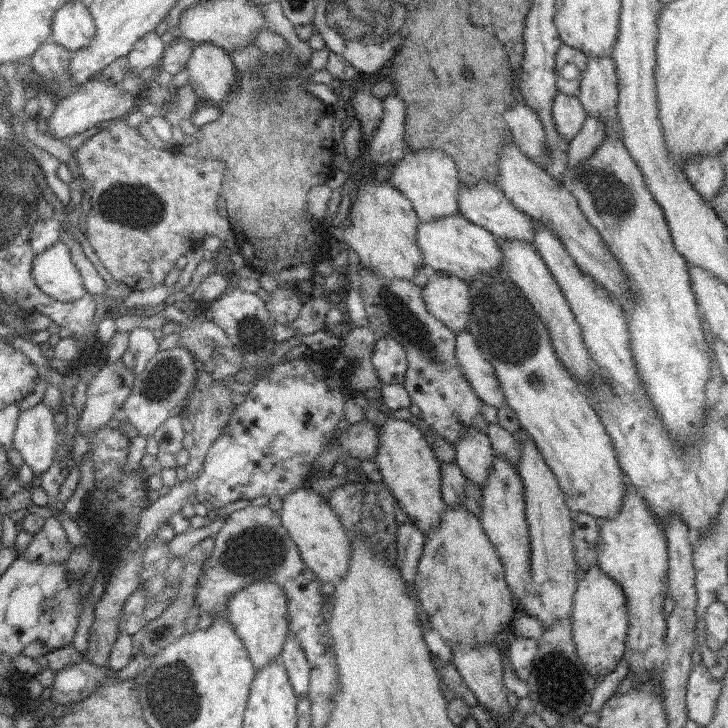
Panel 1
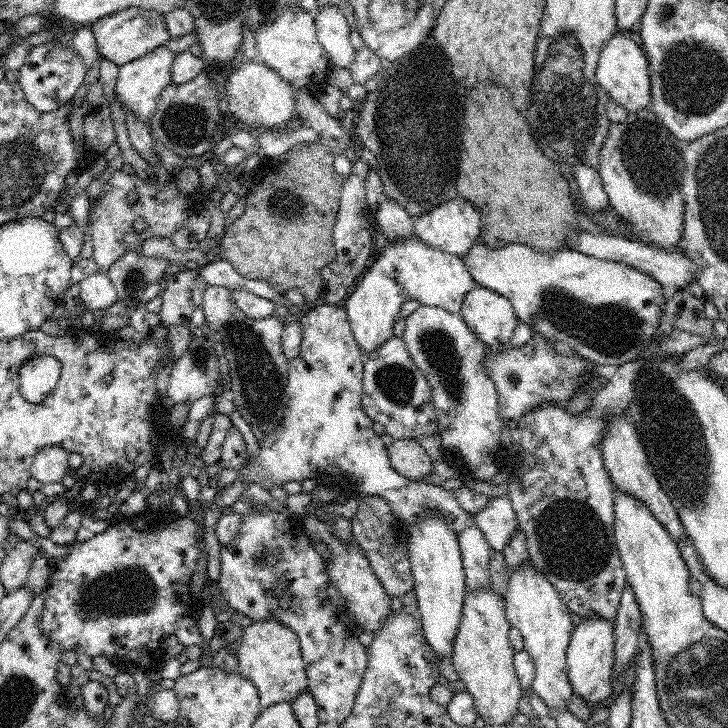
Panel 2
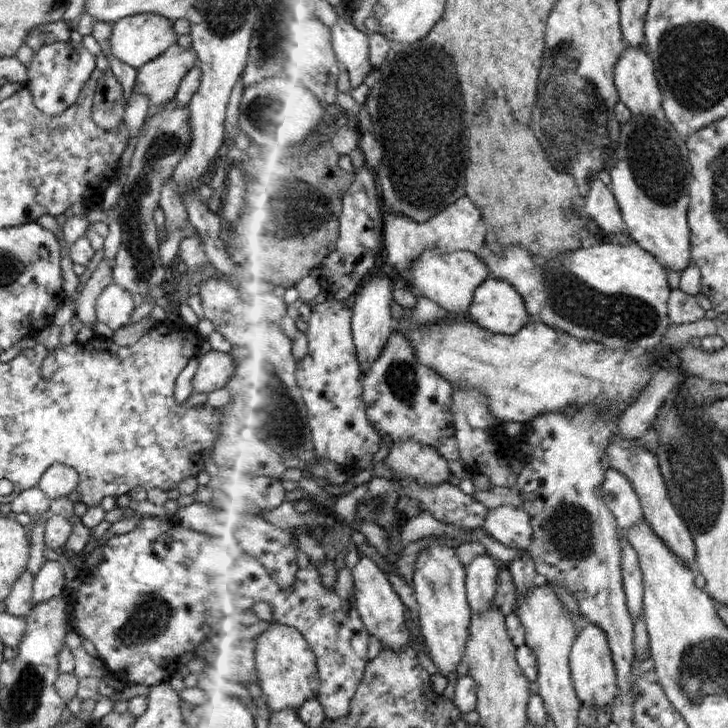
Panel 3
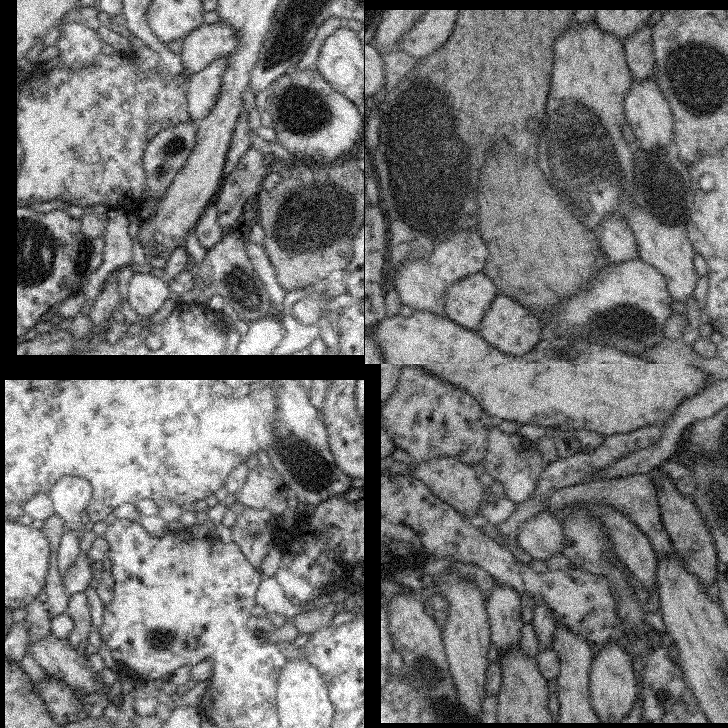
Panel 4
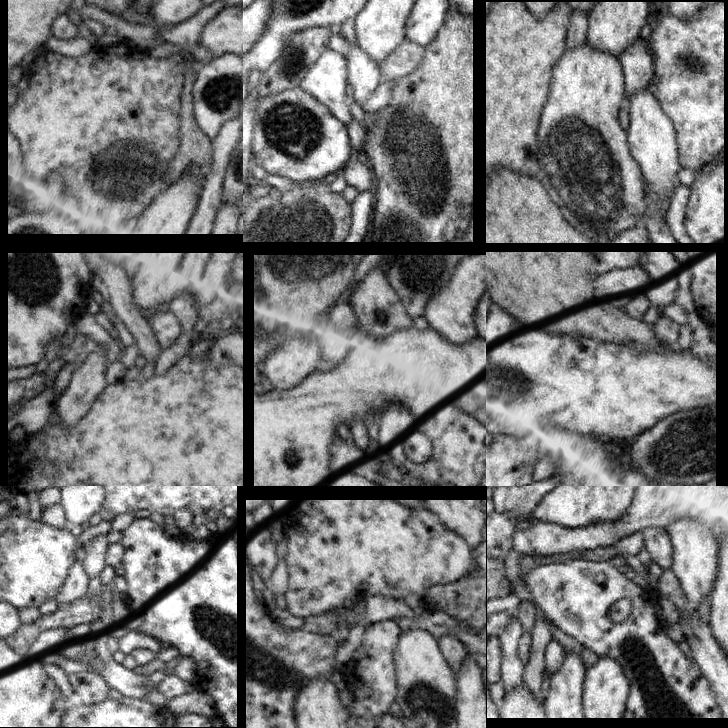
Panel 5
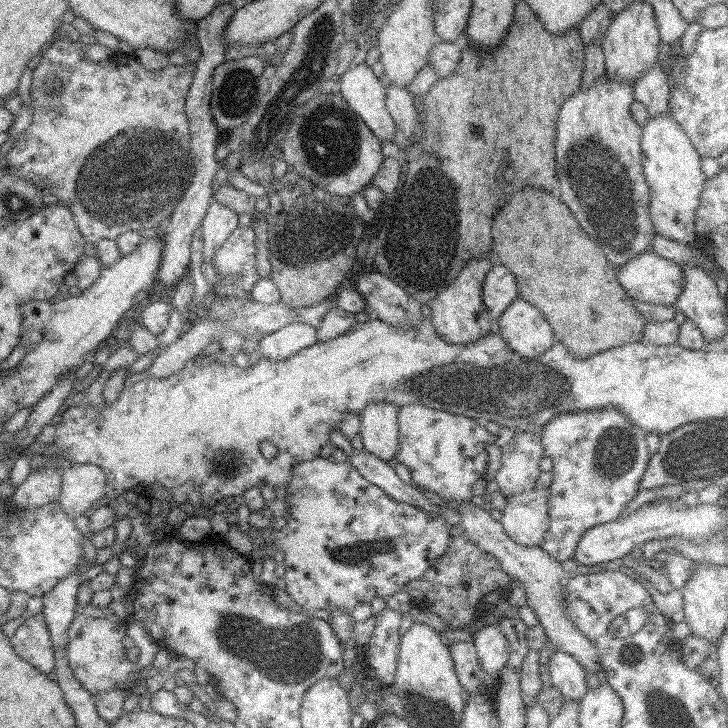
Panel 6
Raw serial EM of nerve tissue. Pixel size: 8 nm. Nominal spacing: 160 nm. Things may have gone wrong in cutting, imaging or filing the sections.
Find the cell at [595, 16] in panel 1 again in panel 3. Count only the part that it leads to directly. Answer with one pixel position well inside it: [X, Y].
[634, 74]

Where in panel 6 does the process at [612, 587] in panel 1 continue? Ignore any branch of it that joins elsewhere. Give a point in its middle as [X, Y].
[601, 714]

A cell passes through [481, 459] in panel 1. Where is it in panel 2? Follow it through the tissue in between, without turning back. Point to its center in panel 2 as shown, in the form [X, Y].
[497, 521]

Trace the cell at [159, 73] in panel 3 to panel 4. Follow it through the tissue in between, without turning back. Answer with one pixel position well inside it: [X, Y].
[207, 44]

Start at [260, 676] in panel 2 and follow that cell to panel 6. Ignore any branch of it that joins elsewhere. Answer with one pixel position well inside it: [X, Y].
[325, 712]

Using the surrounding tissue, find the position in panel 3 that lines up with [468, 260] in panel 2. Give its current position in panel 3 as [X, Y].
[469, 253]

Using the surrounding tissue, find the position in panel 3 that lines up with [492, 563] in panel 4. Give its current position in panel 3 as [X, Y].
[477, 562]

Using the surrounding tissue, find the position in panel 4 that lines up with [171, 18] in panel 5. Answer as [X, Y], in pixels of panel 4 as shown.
[184, 17]

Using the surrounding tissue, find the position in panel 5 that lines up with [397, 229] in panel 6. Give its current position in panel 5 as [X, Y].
[382, 232]

